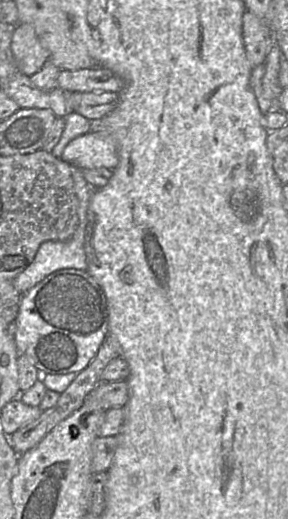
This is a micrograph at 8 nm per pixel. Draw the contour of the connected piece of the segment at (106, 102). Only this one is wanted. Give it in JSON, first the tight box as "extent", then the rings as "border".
{"extent":[69,92,119,120],"border":[[[73,92],[69,95],[72,113],[77,113],[88,120],[100,119],[112,112],[119,103],[117,92],[82,93]]]}

